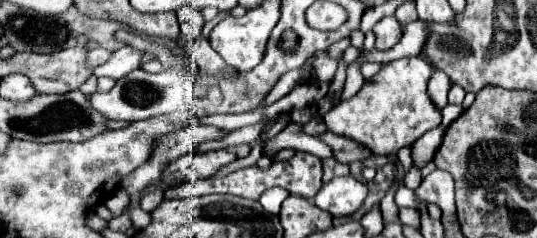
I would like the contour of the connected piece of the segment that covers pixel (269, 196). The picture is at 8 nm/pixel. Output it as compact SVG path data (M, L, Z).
M270 188L270 190L266 190L266 194L262 194L262 198L258 202L262 204L262 208L266 212L278 214L280 212L280 206L282 206L282 202L284 202L286 196L288 196L286 190L282 190L282 188Z

